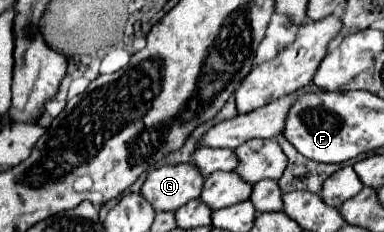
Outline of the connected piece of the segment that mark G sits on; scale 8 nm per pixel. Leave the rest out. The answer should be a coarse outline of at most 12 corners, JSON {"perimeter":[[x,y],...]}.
{"perimeter":[[193,163],[147,173],[143,197],[177,211],[199,197],[205,175]]}

